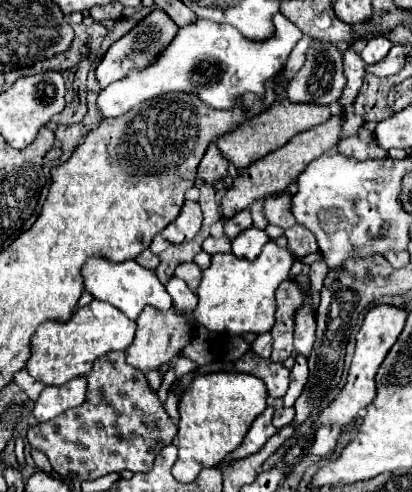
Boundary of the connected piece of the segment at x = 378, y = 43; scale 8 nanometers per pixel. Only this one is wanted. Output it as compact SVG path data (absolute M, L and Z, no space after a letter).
M378 36L378 38L372 38L372 40L366 42L366 46L360 50L360 58L366 64L376 64L388 54L390 48L392 48L392 42L384 36Z

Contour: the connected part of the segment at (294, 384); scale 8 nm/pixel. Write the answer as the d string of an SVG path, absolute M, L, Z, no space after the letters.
M298 354L296 356L296 364L292 368L292 376L290 376L290 388L288 388L286 396L282 398L286 408L294 406L294 400L300 396L300 392L306 386L306 382L308 382L308 364L306 364L306 358Z

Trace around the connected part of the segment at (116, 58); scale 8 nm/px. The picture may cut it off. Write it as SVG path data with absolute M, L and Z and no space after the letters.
M154 10L148 18L144 18L140 24L136 24L126 36L122 36L118 42L114 42L108 48L108 52L104 54L104 58L102 58L102 62L96 70L96 78L98 78L100 86L106 88L108 84L120 80L120 76L126 76L126 72L132 70L134 66L136 68L146 68L148 64L152 64L156 54L172 42L176 32L178 32L178 26L162 10Z

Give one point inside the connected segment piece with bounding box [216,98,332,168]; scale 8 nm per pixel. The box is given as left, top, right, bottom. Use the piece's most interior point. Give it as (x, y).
(265, 132)

